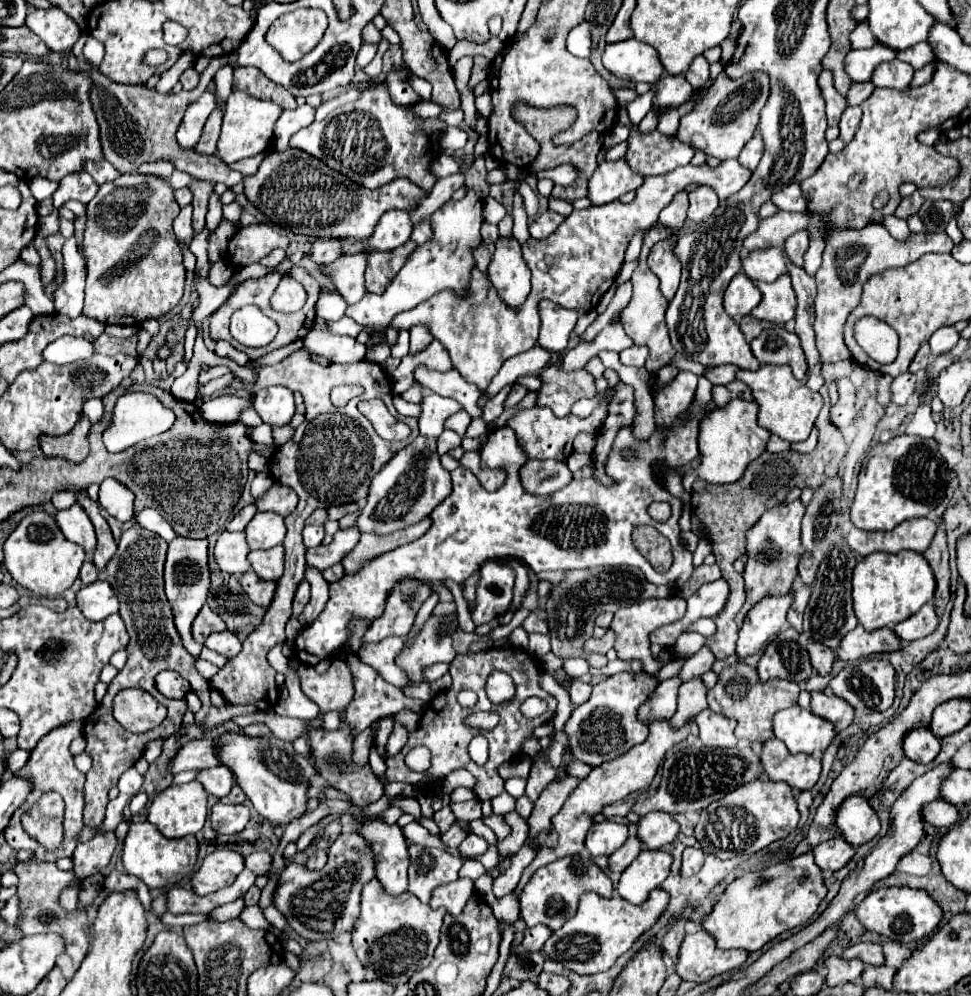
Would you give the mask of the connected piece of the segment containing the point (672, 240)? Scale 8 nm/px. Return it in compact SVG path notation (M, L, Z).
M678 235L674 237L668 237L660 243L656 243L648 255L648 265L650 269L658 275L660 279L660 291L662 295L670 301L678 289L678 283L680 283L680 261L674 253L674 245L678 241Z

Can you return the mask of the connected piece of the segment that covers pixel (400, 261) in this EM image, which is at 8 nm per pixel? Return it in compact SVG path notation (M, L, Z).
M408 241L406 245L394 249L394 251L368 251L368 265L366 265L366 289L370 293L384 293L388 283L396 277L396 273L402 269L410 253L418 245L414 241Z

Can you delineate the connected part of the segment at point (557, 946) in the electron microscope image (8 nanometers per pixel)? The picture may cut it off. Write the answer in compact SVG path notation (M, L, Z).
M654 889L640 905L632 905L620 895L604 899L596 893L582 893L576 915L568 919L558 931L552 931L550 939L544 943L542 953L578 975L608 971L616 963L616 959L626 953L646 929L656 923L656 919L664 913L666 905L668 893L664 889Z

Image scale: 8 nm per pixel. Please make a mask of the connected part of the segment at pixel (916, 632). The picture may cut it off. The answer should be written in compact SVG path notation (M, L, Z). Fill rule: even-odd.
M926 603L918 613L914 613L912 617L908 617L906 621L898 623L894 627L894 633L902 641L916 641L916 639L922 639L922 637L930 635L936 627L938 627L936 609L934 609L932 603Z

